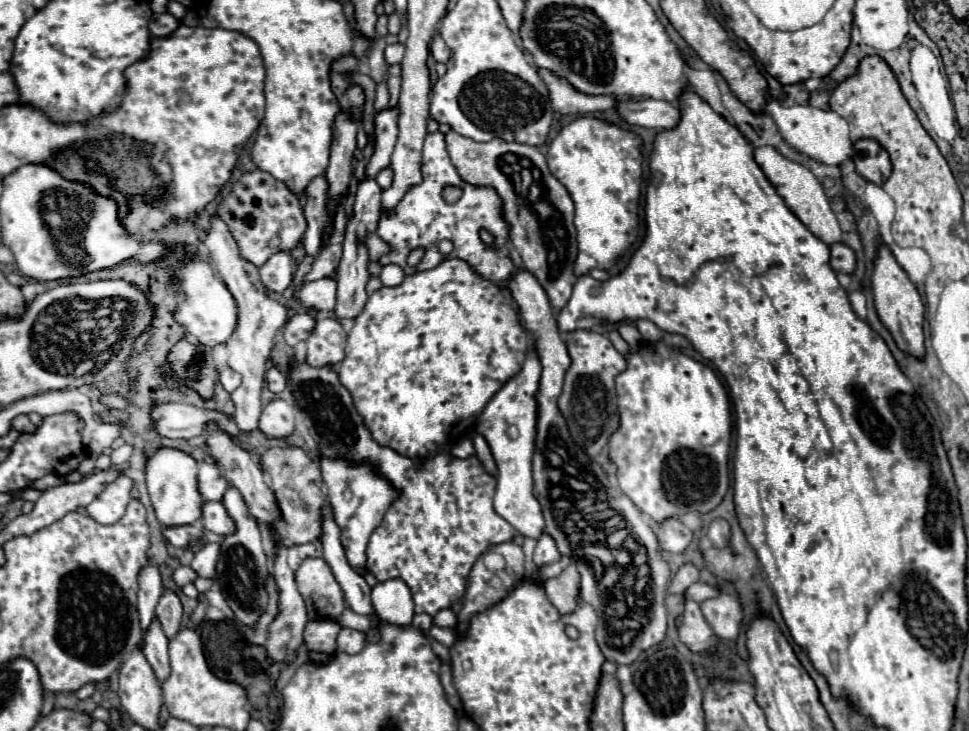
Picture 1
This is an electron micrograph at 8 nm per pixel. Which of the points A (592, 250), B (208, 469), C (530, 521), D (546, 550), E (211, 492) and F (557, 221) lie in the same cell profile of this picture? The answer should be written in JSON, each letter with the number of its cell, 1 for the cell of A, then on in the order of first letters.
{"A":1,"B":2,"C":3,"D":4,"E":2,"F":5}

